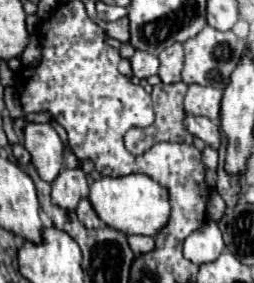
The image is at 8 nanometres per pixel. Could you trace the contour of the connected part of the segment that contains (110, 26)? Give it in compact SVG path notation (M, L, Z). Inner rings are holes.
M122 17L122 19L112 21L112 23L102 23L102 27L106 29L106 35L112 37L112 39L118 39L122 43L126 43L130 39L130 33L128 33L128 17Z

